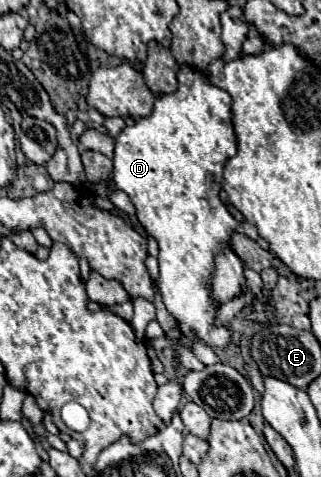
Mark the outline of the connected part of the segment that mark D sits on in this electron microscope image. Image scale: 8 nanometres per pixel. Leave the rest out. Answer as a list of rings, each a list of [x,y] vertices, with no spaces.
[[[185,65],[181,67],[181,71],[177,73],[177,79],[179,79],[179,87],[173,91],[173,93],[165,93],[165,95],[159,95],[157,101],[155,101],[155,109],[149,117],[141,117],[135,121],[133,127],[125,127],[121,131],[119,137],[115,137],[115,155],[113,155],[113,181],[115,181],[115,187],[117,189],[123,189],[125,193],[129,193],[135,209],[137,209],[137,219],[141,221],[141,225],[145,227],[145,231],[149,235],[153,235],[157,241],[159,241],[159,291],[163,295],[163,303],[165,307],[169,309],[169,313],[179,321],[179,329],[183,331],[183,337],[181,341],[191,345],[189,341],[189,331],[197,331],[197,335],[209,345],[209,347],[225,347],[227,341],[229,341],[229,329],[227,327],[215,327],[213,325],[213,313],[217,309],[217,305],[213,305],[211,301],[211,275],[213,275],[213,257],[215,253],[221,249],[221,247],[227,247],[229,245],[229,237],[231,233],[239,227],[239,223],[229,215],[229,211],[225,209],[225,205],[221,203],[219,199],[219,189],[221,189],[221,181],[223,181],[223,167],[225,167],[225,161],[235,157],[237,153],[237,137],[235,137],[235,129],[233,129],[233,111],[231,111],[231,97],[227,91],[215,87],[209,83],[209,79],[193,69],[191,65]]]

